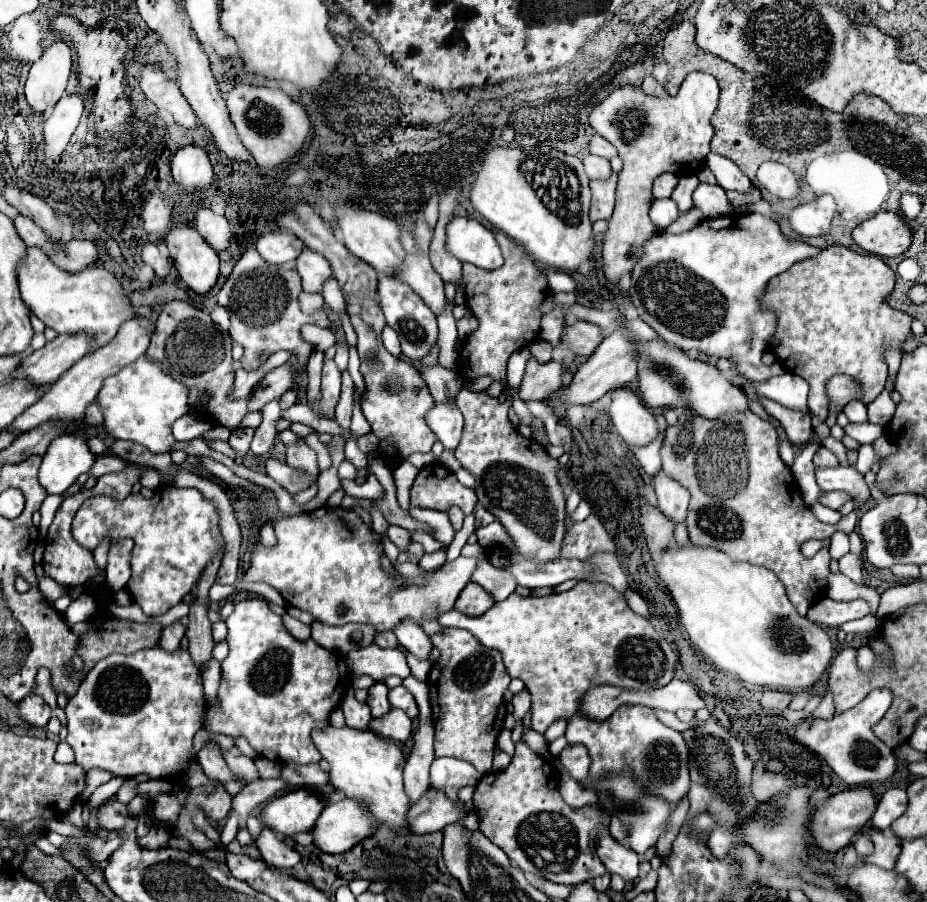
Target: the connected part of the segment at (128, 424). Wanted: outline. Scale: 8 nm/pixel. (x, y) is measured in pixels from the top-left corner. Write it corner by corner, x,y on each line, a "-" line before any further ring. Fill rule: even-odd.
140,357
104,381
98,403
104,413
104,427
112,437
140,443
152,453
170,453
176,443
170,425
188,413
188,391
182,383
164,375
156,363

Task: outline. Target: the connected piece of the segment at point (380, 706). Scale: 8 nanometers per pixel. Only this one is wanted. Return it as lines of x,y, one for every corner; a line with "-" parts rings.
374,683
370,689
368,689
368,707
372,709
372,717
382,717
388,713
390,703
388,703
388,687
384,683

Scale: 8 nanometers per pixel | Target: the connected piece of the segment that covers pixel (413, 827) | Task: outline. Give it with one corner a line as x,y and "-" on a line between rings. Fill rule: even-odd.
428,789
426,795
408,809
408,833
422,835
444,829
450,823
458,821
458,809
454,803
438,789

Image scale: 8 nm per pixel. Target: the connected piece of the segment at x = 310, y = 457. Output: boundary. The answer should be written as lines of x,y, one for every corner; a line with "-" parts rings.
298,439
298,443
288,445
286,451
286,463
296,469
304,469
308,475
318,473
318,463
316,463
316,453
304,443
304,439

